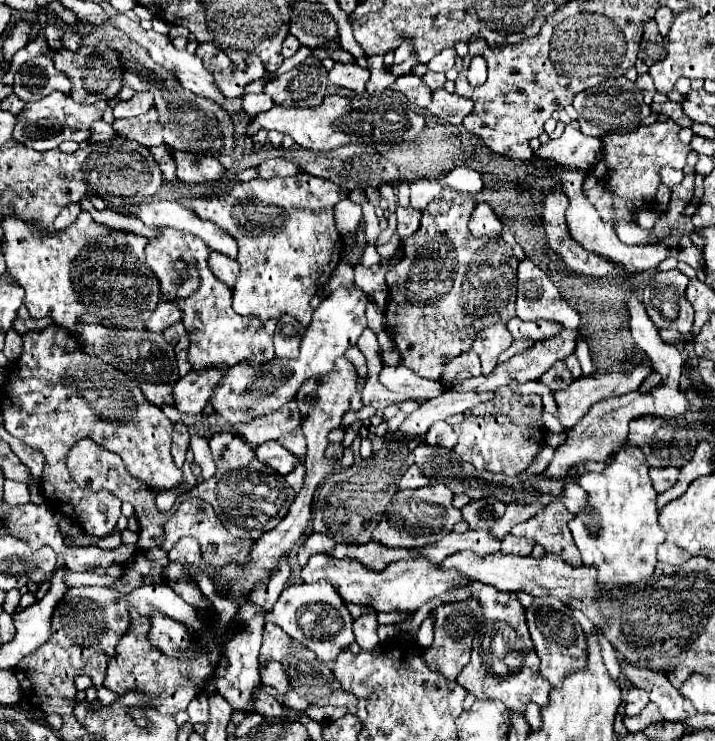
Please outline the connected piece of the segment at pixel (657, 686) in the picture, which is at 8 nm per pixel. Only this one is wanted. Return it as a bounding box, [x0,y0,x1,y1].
[619,655,687,721]

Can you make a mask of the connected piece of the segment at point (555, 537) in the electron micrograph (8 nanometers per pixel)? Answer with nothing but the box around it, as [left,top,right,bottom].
[535,501,583,565]

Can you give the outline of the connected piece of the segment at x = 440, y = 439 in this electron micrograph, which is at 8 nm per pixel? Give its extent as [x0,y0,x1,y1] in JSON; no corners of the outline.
[425,421,458,449]

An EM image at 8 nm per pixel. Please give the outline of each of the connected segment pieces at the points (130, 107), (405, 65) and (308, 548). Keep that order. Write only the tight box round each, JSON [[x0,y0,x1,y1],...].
[[113,91,153,119],[391,54,418,77],[297,533,335,567]]

